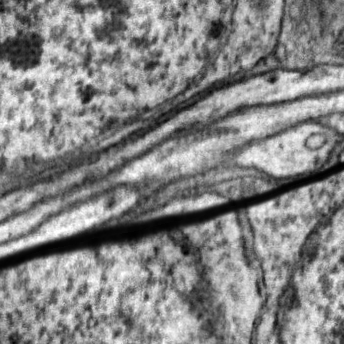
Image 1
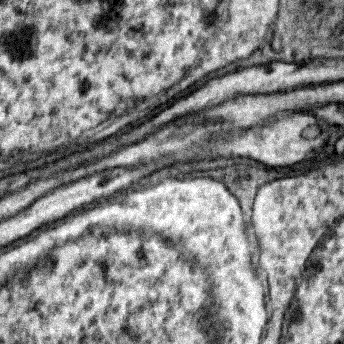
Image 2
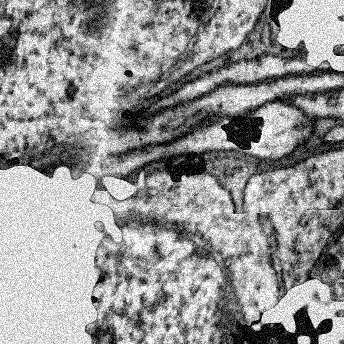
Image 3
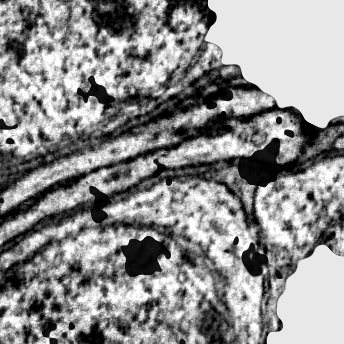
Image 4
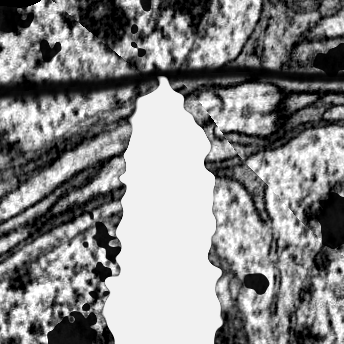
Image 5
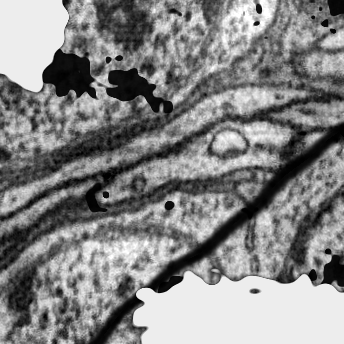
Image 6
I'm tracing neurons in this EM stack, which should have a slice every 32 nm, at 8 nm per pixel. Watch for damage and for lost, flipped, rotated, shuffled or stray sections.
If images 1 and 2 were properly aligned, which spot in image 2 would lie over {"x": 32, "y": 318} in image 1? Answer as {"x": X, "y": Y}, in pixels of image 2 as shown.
{"x": 36, "y": 327}

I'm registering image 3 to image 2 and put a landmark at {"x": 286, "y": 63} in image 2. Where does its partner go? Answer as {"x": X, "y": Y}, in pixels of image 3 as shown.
{"x": 276, "y": 56}

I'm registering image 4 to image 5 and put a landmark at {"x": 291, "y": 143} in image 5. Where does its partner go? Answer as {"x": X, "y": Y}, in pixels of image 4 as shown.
{"x": 303, "y": 170}

